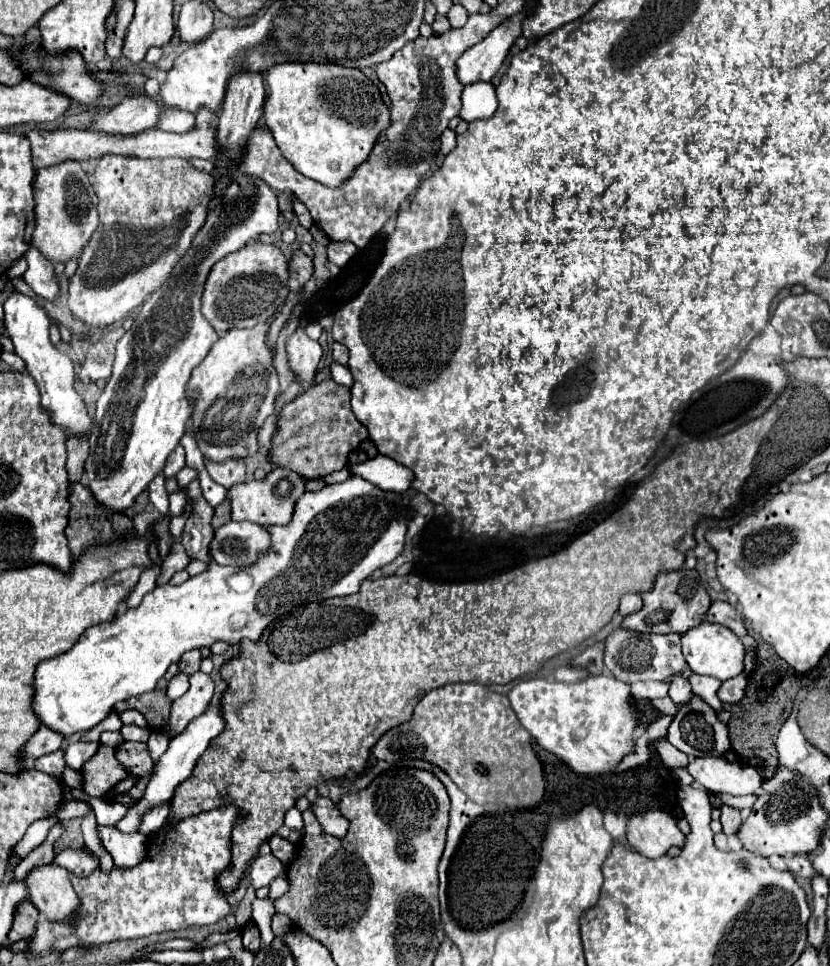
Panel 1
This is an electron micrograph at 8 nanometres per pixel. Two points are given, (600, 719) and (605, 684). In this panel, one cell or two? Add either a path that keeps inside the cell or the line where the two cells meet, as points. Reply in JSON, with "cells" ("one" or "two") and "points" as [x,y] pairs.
{"cells":"one","points":[[601,700]]}

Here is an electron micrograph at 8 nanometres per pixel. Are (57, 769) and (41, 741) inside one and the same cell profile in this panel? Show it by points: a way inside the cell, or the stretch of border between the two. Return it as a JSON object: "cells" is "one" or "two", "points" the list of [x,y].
{"cells":"two","points":[[32,765],[37,759],[43,758],[45,755],[50,755],[51,753],[54,753],[55,751],[58,751],[61,748]]}

